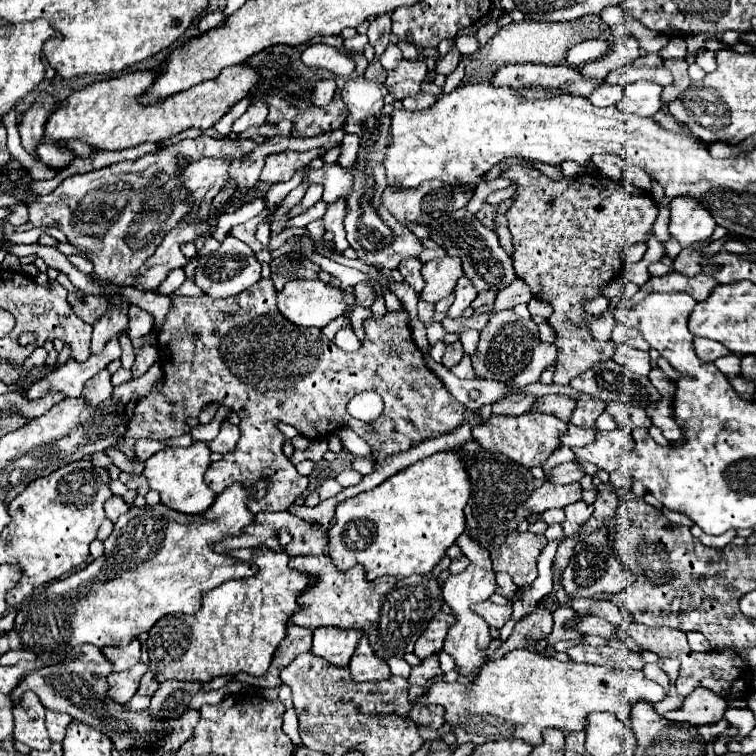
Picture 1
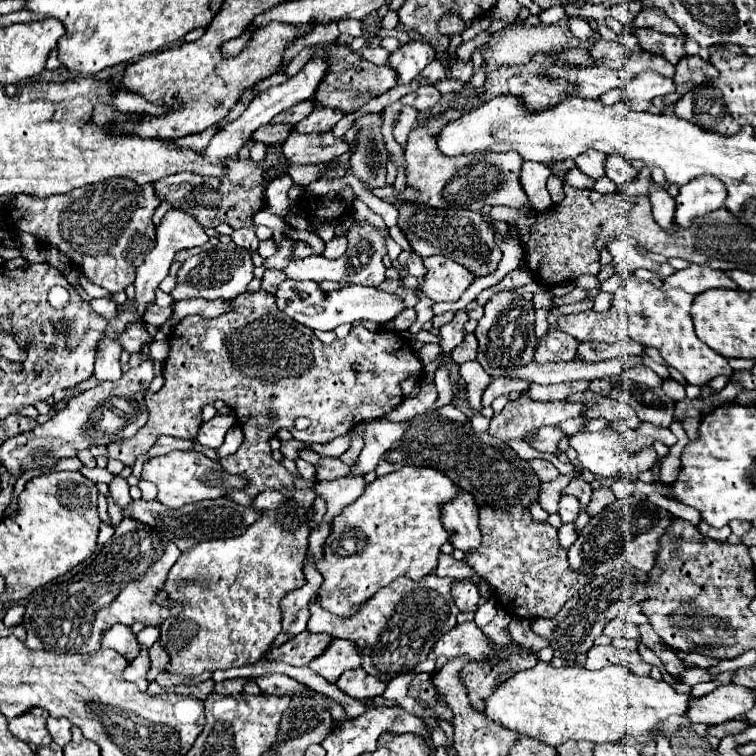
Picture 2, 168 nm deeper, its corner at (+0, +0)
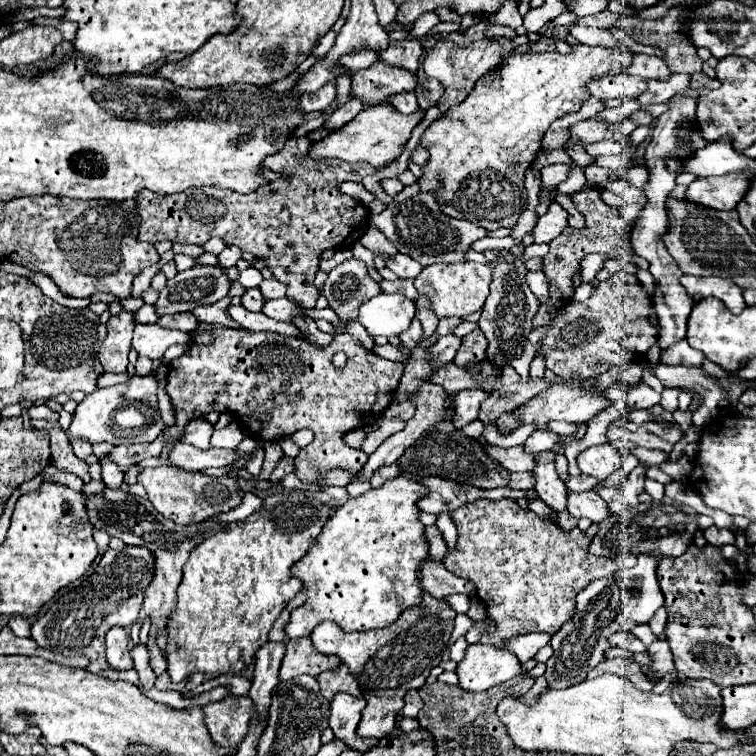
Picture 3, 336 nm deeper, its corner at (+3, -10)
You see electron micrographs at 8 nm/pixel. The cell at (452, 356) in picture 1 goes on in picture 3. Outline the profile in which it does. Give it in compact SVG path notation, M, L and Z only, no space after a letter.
M476 327L472 333L462 337L462 345L454 357L454 363L464 367L466 363L480 363L486 359L486 347L488 347L488 339L484 337L484 333Z

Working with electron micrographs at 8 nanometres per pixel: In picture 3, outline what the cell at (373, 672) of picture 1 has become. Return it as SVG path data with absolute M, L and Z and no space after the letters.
M340 693L332 699L330 717L328 717L328 725L334 731L334 737L358 753L366 753L374 745L378 745L376 737L364 739L356 733L360 717L362 717L362 709L364 709L364 699Z

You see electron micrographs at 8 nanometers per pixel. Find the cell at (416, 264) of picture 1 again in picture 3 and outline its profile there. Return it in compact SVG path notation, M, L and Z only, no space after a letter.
M396 253L392 255L388 261L386 261L386 267L390 271L394 271L400 279L414 279L420 271L422 271L422 265L416 263L414 259L410 259L408 255L402 255L402 253Z

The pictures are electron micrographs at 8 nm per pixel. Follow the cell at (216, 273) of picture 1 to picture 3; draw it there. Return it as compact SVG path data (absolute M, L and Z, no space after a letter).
M196 265L188 271L178 273L174 279L168 279L158 293L154 307L158 317L166 313L194 311L198 305L210 305L226 297L230 285L232 283L222 269L216 269L212 265Z

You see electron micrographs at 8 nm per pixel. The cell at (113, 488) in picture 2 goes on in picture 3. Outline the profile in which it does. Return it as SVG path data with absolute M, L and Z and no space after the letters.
M108 455L100 457L100 465L102 465L102 479L108 487L120 487L122 485L122 479L124 479L124 473L120 471L120 467L116 463L112 463L108 459Z

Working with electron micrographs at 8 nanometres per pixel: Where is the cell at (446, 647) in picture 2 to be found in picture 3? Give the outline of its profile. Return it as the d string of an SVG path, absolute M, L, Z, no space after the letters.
M480 643L468 645L466 657L456 669L460 687L466 691L486 691L520 673L522 665L514 653L496 651L494 647L484 647Z

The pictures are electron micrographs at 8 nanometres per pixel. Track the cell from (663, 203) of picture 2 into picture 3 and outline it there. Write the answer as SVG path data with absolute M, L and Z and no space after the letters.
M636 165L636 167L630 167L628 169L628 181L634 185L634 187L644 187L644 181L648 179L648 169L646 165Z

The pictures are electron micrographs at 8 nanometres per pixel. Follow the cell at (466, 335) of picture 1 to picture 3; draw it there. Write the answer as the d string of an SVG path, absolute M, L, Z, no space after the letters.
M474 421L474 423L470 423L470 425L466 425L466 427L462 429L462 433L464 433L468 439L472 439L472 441L478 441L478 439L482 437L482 431L484 431L484 425L482 425L480 421Z

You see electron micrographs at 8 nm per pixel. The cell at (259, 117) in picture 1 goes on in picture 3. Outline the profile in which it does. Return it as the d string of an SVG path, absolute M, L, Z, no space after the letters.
M328 31L328 33L322 37L322 41L318 43L318 47L316 47L312 53L318 55L318 57L324 57L324 55L334 47L334 39L336 39L336 31Z

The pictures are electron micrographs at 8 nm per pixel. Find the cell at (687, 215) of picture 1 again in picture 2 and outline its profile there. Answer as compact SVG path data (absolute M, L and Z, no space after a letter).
M697 177L679 189L675 197L675 221L681 229L689 229L693 219L723 207L727 197L725 185L717 177Z

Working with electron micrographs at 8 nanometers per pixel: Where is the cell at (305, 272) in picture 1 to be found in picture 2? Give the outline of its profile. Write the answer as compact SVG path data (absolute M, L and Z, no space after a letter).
M265 269L265 275L263 275L263 289L267 291L267 293L277 293L277 285L281 283L281 281L285 281L287 279L287 275L281 271L281 269Z

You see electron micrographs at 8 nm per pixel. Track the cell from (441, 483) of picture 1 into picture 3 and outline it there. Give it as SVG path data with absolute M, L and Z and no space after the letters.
M404 475L386 481L378 489L370 489L360 497L350 497L324 525L318 537L318 547L308 551L304 559L292 565L292 575L302 581L308 591L304 605L290 611L290 621L284 627L288 639L308 637L314 627L326 619L338 623L346 633L368 631L392 625L400 613L408 607L416 607L422 601L422 589L418 585L418 565L428 555L428 541L424 537L424 525L418 521L416 501L424 495L426 487L416 479Z

